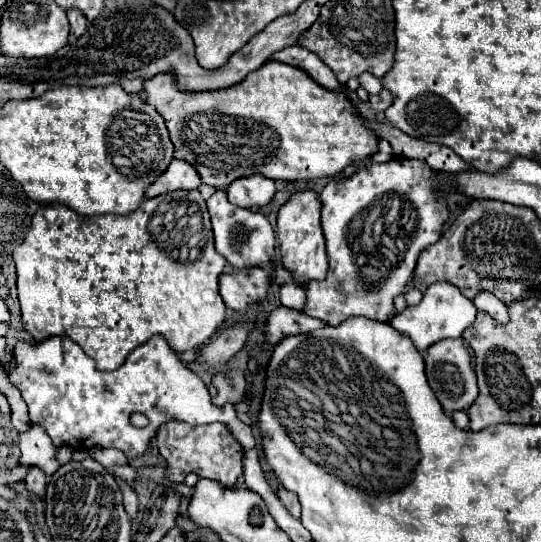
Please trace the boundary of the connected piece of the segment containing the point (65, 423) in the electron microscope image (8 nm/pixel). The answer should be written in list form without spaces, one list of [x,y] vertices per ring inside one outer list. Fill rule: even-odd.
[[[54,335],[46,341],[20,339],[12,351],[12,359],[16,367],[8,371],[8,381],[20,389],[28,405],[30,423],[44,427],[56,449],[64,445],[76,451],[114,447],[124,451],[130,459],[142,457],[156,429],[172,419],[180,419],[192,427],[224,423],[244,449],[252,449],[256,443],[250,425],[236,417],[232,403],[216,407],[204,381],[180,359],[178,351],[168,347],[162,335],[154,335],[142,343],[142,347],[136,347],[122,367],[108,373],[98,371],[94,361],[86,357],[72,339],[62,335]],[[136,411],[144,413],[150,421],[144,429],[130,425],[130,415]]]

